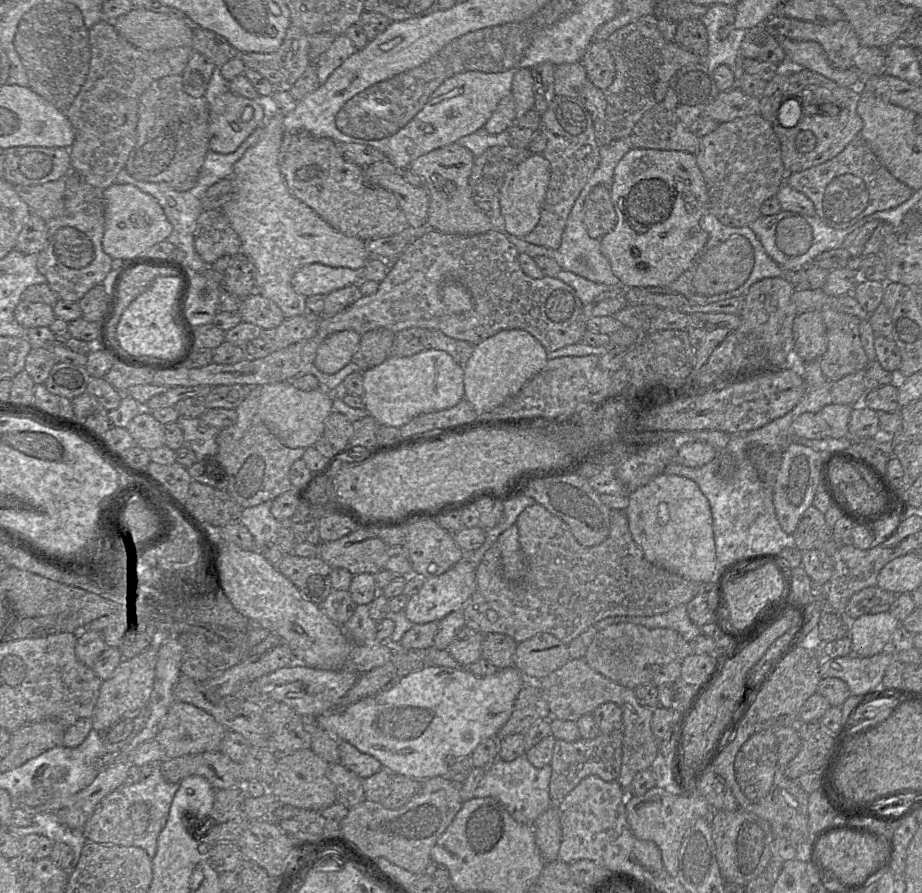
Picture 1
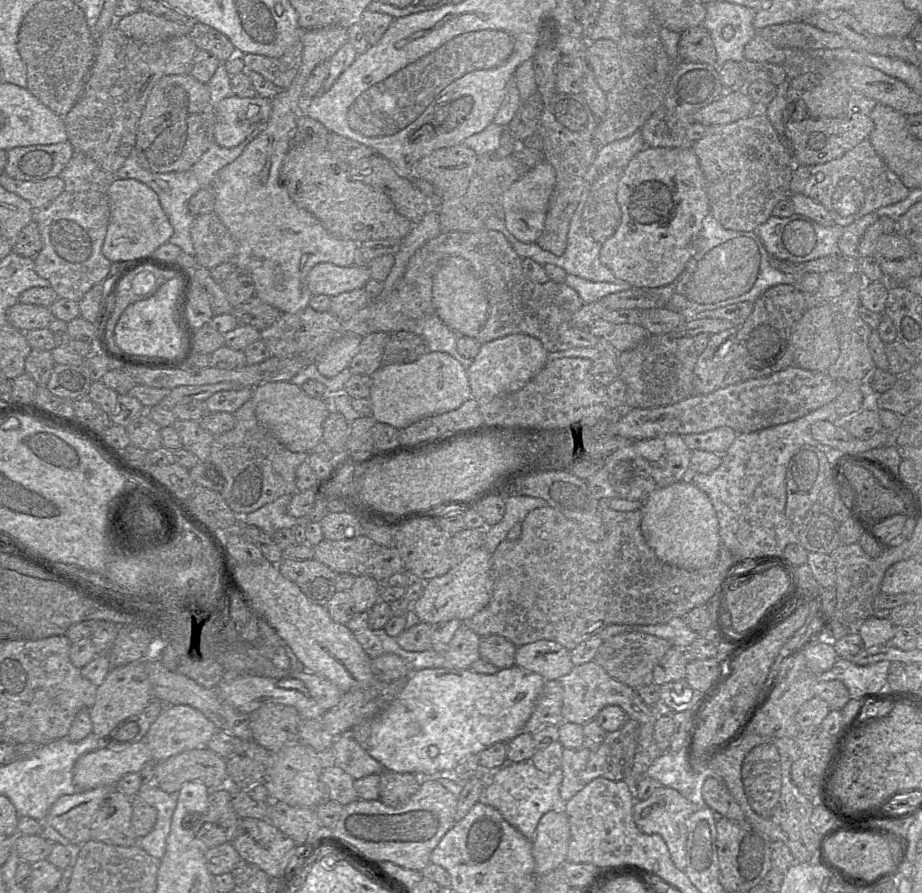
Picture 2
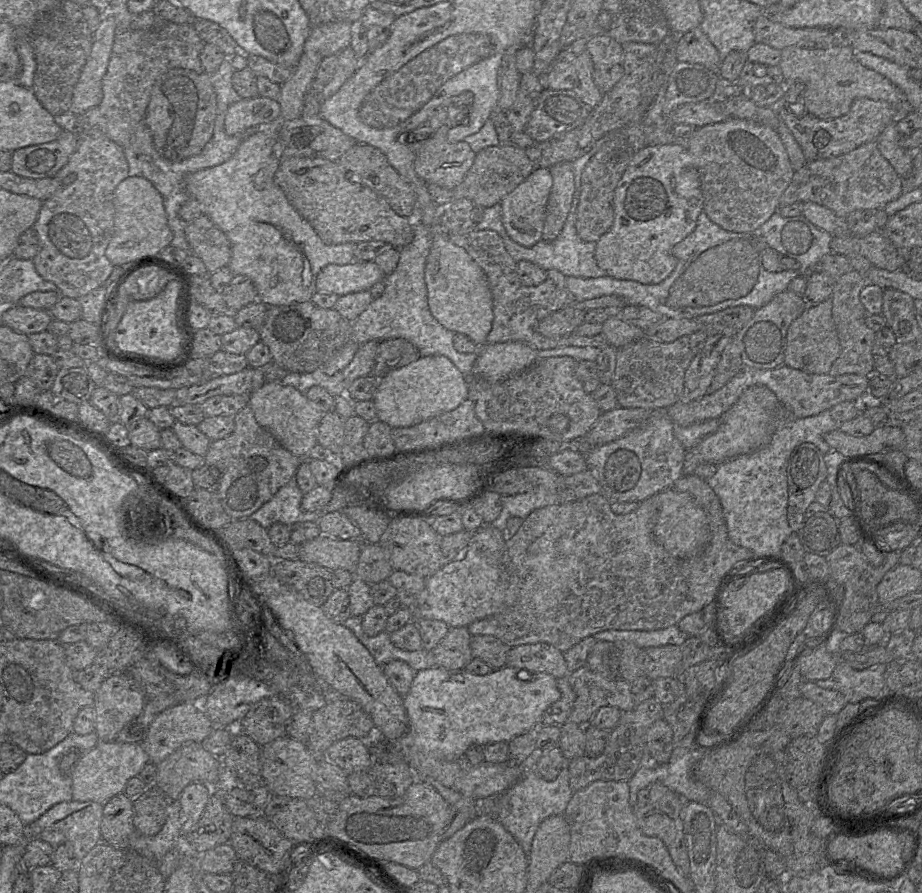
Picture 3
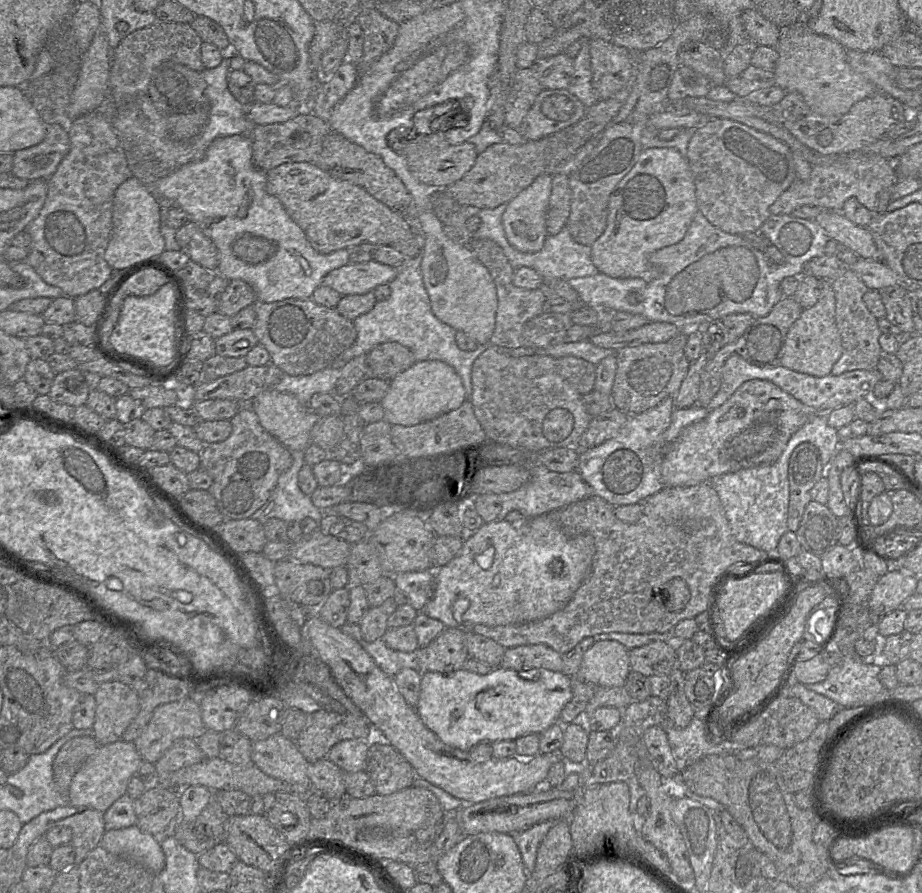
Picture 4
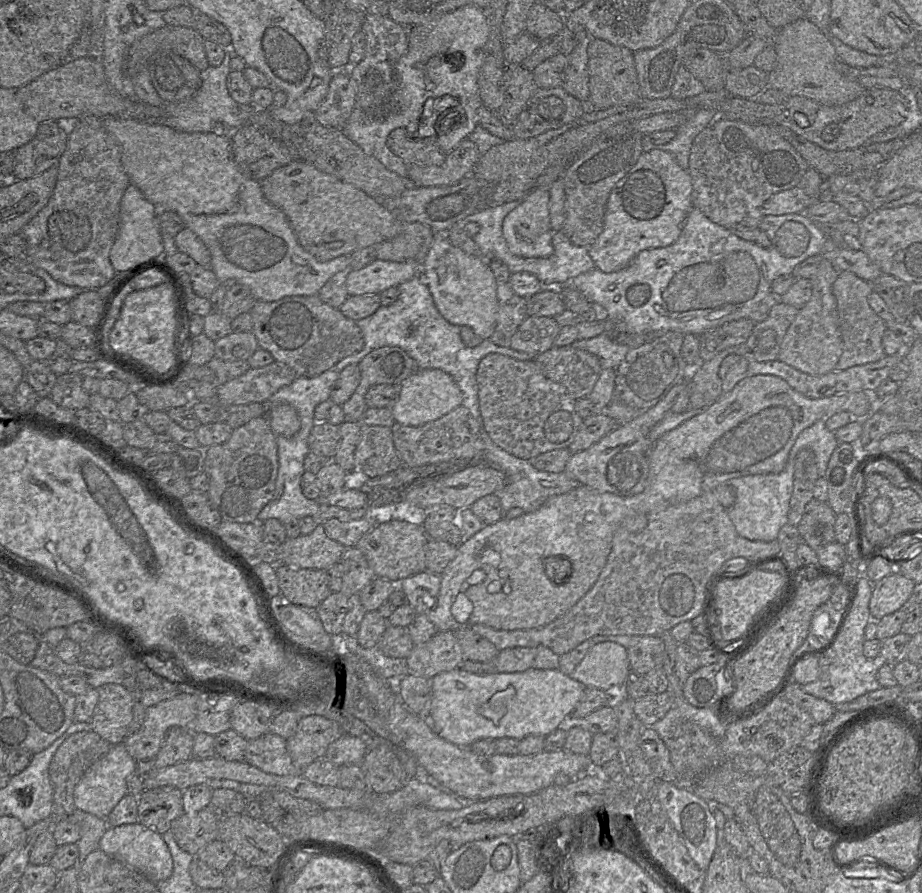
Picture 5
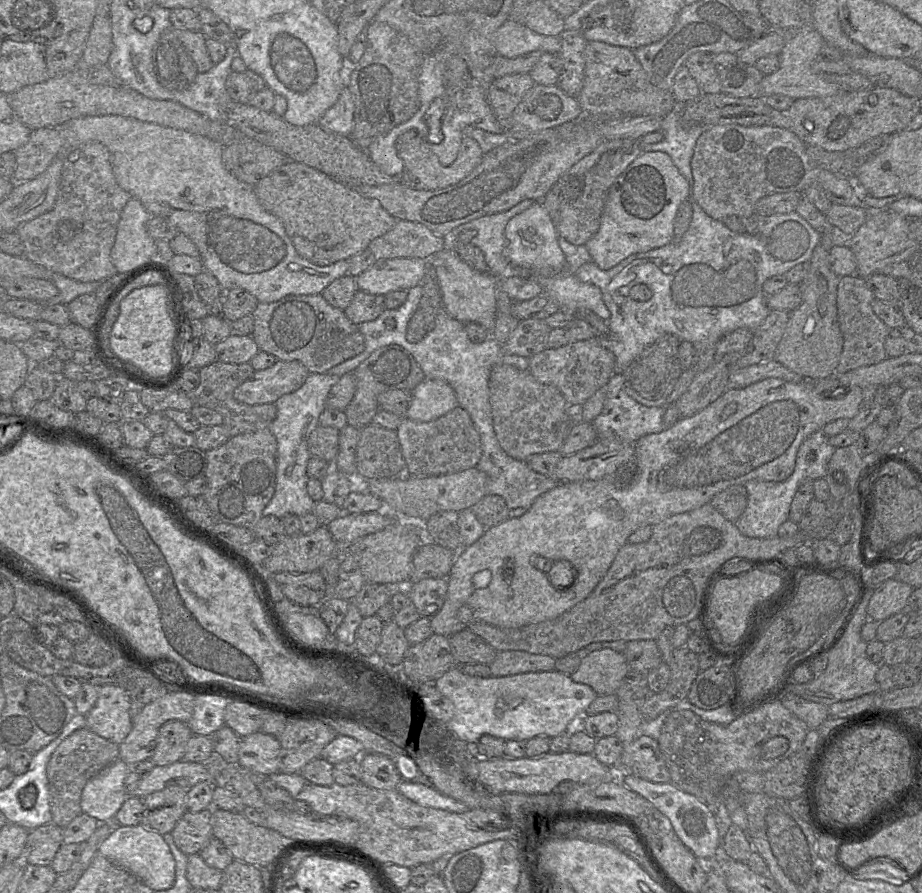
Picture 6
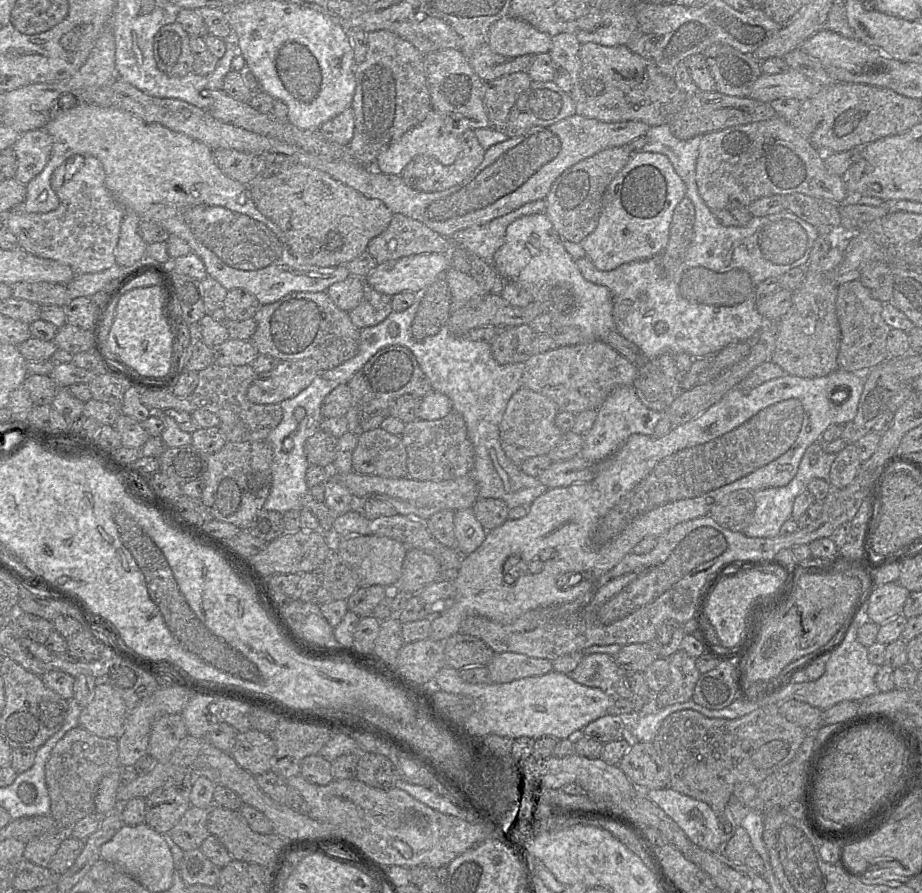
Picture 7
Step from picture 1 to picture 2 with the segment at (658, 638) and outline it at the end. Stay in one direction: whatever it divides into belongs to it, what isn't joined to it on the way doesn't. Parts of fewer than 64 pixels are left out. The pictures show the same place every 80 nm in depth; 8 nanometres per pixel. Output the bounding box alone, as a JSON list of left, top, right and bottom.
[594,633,671,688]

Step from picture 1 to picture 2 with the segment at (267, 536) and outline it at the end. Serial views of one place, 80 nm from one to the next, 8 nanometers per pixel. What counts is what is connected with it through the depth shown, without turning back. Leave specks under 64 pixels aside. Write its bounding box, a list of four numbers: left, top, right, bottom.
[240,495,311,536]

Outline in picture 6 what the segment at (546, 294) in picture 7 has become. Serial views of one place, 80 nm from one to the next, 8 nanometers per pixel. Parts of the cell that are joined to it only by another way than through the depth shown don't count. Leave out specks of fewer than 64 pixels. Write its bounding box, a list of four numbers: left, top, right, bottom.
[505,201,611,321]

